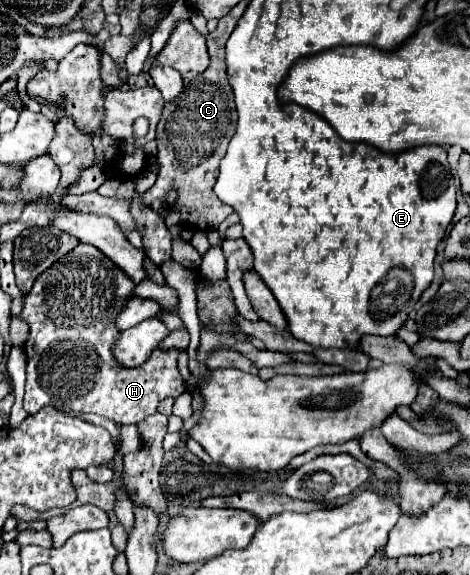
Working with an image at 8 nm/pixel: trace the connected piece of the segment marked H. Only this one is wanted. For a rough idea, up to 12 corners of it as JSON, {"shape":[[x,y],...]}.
{"shape":[[90,244],[26,294],[24,410],[156,414],[176,352],[110,348],[134,282]]}

